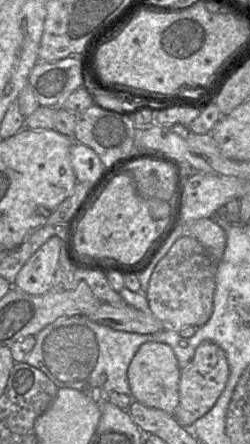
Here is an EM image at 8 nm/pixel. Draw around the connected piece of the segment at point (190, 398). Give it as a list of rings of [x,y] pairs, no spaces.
[[[202,342],[195,350],[194,356],[188,365],[181,370],[179,381],[179,402],[173,417],[184,428],[204,416],[216,403],[223,392],[230,369],[225,352],[215,343]]]

